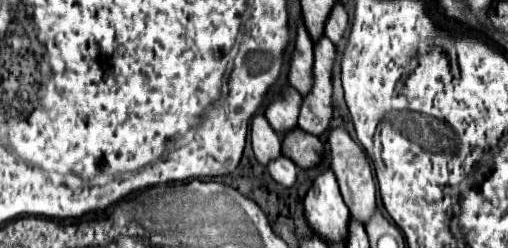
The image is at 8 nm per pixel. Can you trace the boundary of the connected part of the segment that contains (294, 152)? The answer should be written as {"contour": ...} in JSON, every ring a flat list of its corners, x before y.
{"contour":[[294,127,282,135,282,153,288,155,302,169,316,165,320,161,322,151,324,149,320,139,302,131,300,127]]}

